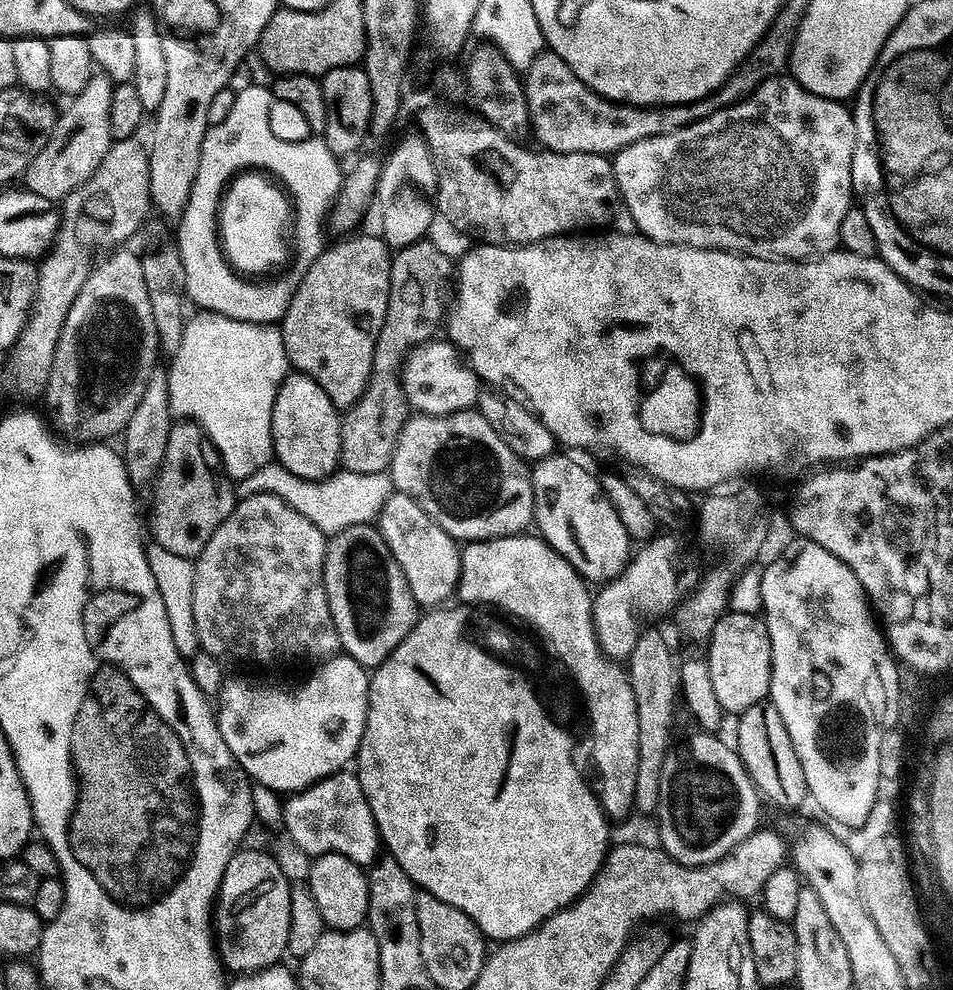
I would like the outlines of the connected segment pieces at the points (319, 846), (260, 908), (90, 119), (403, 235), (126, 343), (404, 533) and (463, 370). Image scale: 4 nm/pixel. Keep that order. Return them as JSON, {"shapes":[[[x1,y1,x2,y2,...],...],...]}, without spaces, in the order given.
{"shapes":[[[355,771,335,772,333,776,318,781,310,788,291,793,283,801,283,808,282,828,284,832,288,831,287,839,297,844,311,858,333,852,350,858,350,862,364,868,379,859,382,850,380,832]],[[241,847,226,862,226,874,222,874,220,893,214,905,214,939,220,953,220,963,232,974,258,972,279,964,285,959,290,938,290,890,286,875,278,868,278,862,271,851,259,852,256,848]],[[93,74,86,90,67,101,68,109,59,113,52,137,24,171,22,184,27,191,53,202,63,201,98,170,114,139,111,132,110,104,114,85,109,76]],[[421,133,404,135,388,158,383,159,374,197,381,228,379,231,389,249,399,250,427,237,432,220,436,218,432,199,435,186,436,172,428,143]],[[116,250,105,255,93,267,74,300,74,306,70,306,70,314,66,316,54,352,48,385,42,393,42,400,52,411,50,420,55,431,72,442,104,442,109,439,107,436,119,437,130,422,135,407,142,402,152,369,158,364,154,313,150,311,150,294,146,294,142,262,137,253,124,251,128,250]],[[393,491,392,496,386,498,386,506,382,506,378,517,378,527,394,562,398,562,398,566,410,586,410,594,421,609,439,609,441,606,447,605,444,603,451,596,457,595,460,587,461,545,450,534,446,534,446,530,442,530,442,526,438,526,438,522,434,522,434,518,430,518,430,514,426,514,426,510,422,510,422,506,418,506,418,502,414,502,414,498,410,498,405,492]],[[433,338,413,348,400,369,400,385,409,405,426,416,449,416,475,409,482,391,481,377,469,367,460,349,447,339,440,339]]]}

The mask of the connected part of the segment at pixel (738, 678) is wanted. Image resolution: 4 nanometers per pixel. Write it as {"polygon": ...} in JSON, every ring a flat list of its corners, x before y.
{"polygon":[[725,611,706,641,710,682,725,713,739,714,761,703,768,696,772,677,770,634,763,619,754,613]]}

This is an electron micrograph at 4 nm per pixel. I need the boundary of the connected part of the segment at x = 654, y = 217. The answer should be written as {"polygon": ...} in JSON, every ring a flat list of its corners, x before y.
{"polygon":[[781,74,779,76,771,76,770,79,753,90,746,99,739,100,737,104,731,104,729,108,720,108,714,114,710,114,690,126,684,126,682,130,674,130,670,134,660,134,654,138,642,138,642,142,634,142,630,146,626,146,620,152,615,153,611,157,611,161,616,185,620,191,620,199,623,207,625,209,628,207,628,212,632,215,633,222,636,223,635,231,641,236,648,236,659,244,681,244,682,246,690,246,691,248,716,248,720,252,739,252,741,256,760,256,764,260,810,260,818,256,825,256,828,252,837,251,840,243,840,231,842,230,842,218,846,218,848,209,853,207,854,204,852,159,854,158,854,142,856,141,856,129,858,127,857,121,852,121,852,118,854,119,853,113,851,111,848,113,844,107,845,105,841,101,822,98,818,94,808,92,791,75]]}

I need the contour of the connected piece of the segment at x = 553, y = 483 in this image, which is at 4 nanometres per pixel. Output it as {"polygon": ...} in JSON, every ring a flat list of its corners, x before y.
{"polygon":[[553,454,531,465,532,489,534,490,535,527,549,546,585,581,603,586,623,572,634,552,633,541,626,534,626,526,618,519,610,498,606,498,597,473,583,468,568,456]]}

